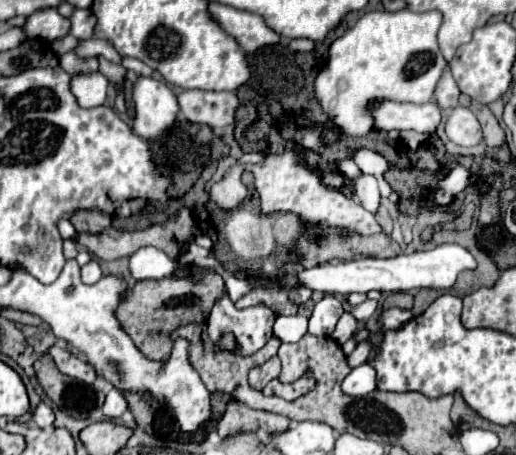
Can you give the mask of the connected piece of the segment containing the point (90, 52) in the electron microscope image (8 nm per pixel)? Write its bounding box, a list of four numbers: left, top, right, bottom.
[74,39,122,64]

